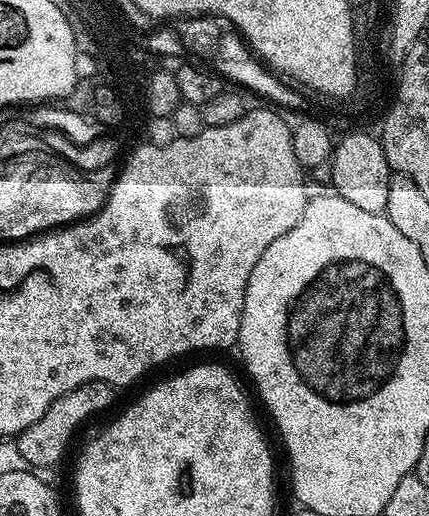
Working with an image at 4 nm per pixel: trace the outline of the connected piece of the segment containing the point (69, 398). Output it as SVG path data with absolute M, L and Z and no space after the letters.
M86 383L53 401L41 417L41 421L35 421L29 425L17 437L17 444L21 451L21 456L25 457L28 468L40 469L39 467L51 467L54 463L59 463L63 459L63 454L67 451L67 446L71 443L71 438L75 435L75 430L86 421L90 415L99 415L117 395L116 388L110 383Z

